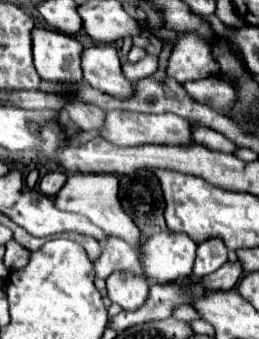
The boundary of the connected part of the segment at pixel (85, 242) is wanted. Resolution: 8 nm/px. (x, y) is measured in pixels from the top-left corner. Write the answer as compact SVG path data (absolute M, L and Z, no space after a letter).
M71 233L69 235L71 239L75 239L85 251L87 251L87 255L89 255L89 259L91 261L97 261L99 259L99 255L101 255L101 247L99 247L99 243L93 239L93 237L85 237L85 235L77 235L77 233Z

